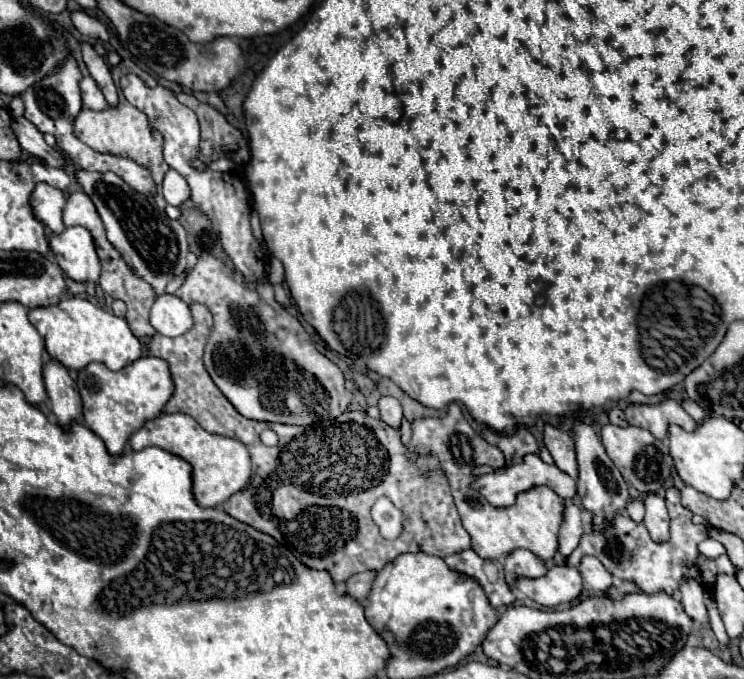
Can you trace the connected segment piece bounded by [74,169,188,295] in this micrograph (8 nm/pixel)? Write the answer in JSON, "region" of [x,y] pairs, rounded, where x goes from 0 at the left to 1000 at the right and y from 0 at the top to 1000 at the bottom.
{"region":[[[102,249],[99,261],[108,278],[124,293],[140,328],[145,355],[156,364],[172,393],[177,393],[177,399],[183,399],[183,405],[188,405],[188,411],[194,411],[210,434],[218,434],[226,414],[234,405],[242,405],[250,393],[253,355],[247,334],[239,325],[226,323],[220,311],[207,308],[156,255],[121,255]]]}

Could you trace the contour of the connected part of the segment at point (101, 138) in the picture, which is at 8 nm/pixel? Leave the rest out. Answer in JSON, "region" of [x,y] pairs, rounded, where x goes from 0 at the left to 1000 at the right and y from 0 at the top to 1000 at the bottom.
{"region":[[[161,137],[161,152],[159,158],[145,158],[140,163],[121,163],[110,161],[108,169],[99,175],[99,199],[113,208],[118,216],[134,225],[148,225],[148,228],[161,228],[172,231],[191,246],[202,246],[202,255],[207,261],[207,270],[215,278],[215,267],[228,249],[223,237],[218,234],[218,199],[212,193],[202,193],[202,184],[196,178],[196,169],[188,166],[183,158],[177,158]]]}

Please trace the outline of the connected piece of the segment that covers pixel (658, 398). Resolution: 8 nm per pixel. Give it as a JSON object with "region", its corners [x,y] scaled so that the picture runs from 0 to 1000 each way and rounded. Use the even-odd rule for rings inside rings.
{"region":[[[849,576],[847,582],[843,585],[841,592],[845,595],[858,594],[858,595],[878,596],[888,592],[894,586],[895,580],[892,579],[871,585],[858,576]]]}

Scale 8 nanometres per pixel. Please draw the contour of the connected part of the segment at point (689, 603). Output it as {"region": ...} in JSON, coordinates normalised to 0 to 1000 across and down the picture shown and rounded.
{"region":[[[925,853],[914,865],[914,885],[919,891],[919,900],[925,909],[930,909],[935,918],[952,918],[952,897],[946,888],[946,867],[933,853]]]}

